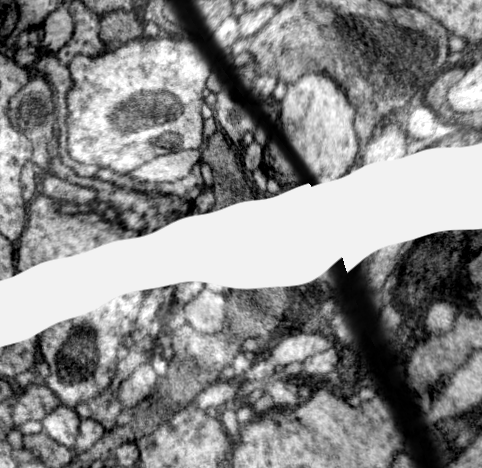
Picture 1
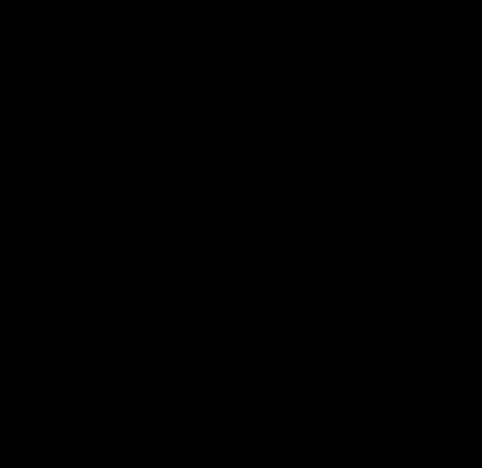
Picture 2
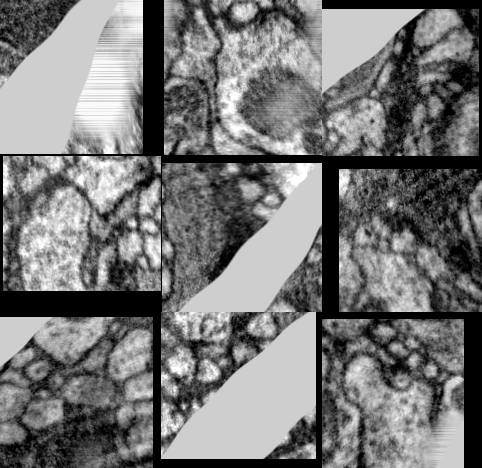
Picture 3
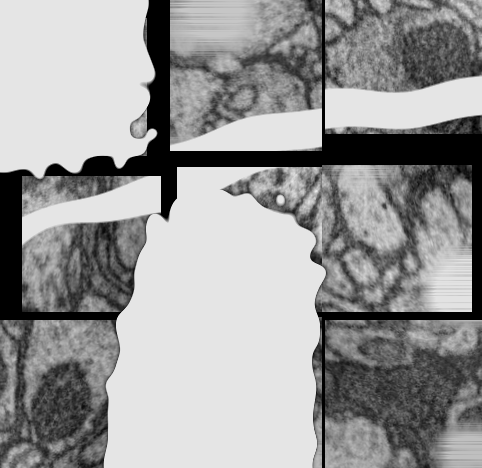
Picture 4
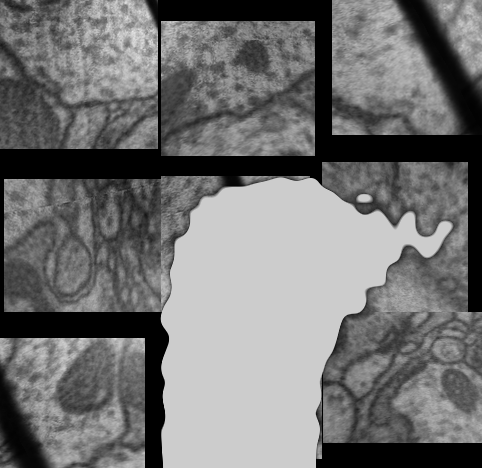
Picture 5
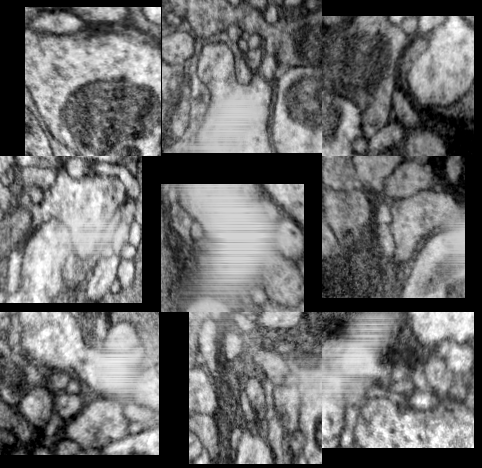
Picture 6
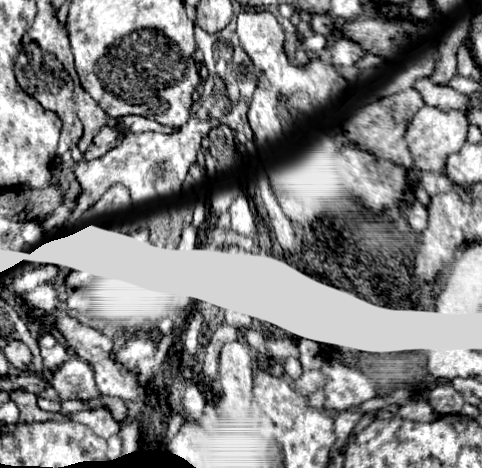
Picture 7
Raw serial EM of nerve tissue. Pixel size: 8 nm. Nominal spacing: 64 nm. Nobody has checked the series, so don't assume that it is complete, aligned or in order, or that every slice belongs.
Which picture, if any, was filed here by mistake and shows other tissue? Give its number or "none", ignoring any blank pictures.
5

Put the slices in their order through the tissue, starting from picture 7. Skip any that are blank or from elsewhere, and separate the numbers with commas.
7, 6, 3, 1, 4

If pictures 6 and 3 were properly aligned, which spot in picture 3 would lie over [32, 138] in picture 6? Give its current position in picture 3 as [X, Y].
[191, 119]

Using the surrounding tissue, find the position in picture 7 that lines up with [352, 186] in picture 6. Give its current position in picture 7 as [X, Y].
[390, 150]

